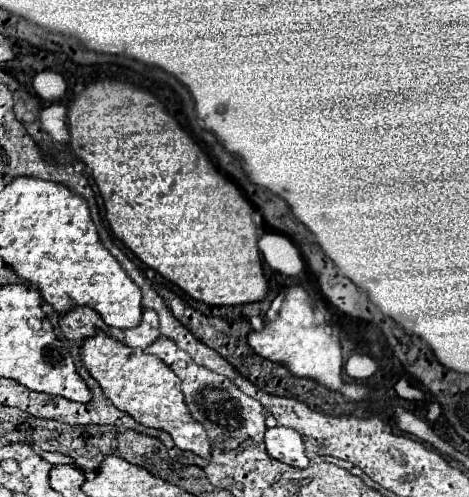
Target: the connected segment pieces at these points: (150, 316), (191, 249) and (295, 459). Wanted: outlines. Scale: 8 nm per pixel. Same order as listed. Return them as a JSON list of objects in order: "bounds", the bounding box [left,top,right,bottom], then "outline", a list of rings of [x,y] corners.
[{"bounds":[124,310,160,350],"outline":[[[144,310],[140,326],[128,328],[128,330],[124,330],[124,334],[126,334],[124,344],[130,346],[130,348],[144,350],[150,344],[154,344],[160,338],[160,328],[158,328],[158,316],[156,316],[156,312],[154,310]]]},{"bounds":[66,80,268,306],"outline":[[[100,80],[100,82],[88,84],[84,88],[84,92],[78,94],[74,98],[74,102],[68,104],[66,118],[68,118],[68,132],[70,132],[70,148],[88,168],[92,168],[96,186],[100,188],[100,194],[102,194],[104,204],[106,204],[106,220],[110,224],[112,234],[118,240],[122,240],[146,266],[154,268],[166,280],[178,284],[192,298],[206,302],[210,306],[238,306],[238,304],[246,304],[246,302],[258,302],[268,294],[268,284],[266,284],[266,278],[262,274],[260,250],[256,244],[258,232],[256,232],[256,224],[252,222],[252,212],[254,212],[252,204],[242,196],[242,192],[238,190],[238,186],[232,180],[218,174],[218,168],[212,164],[208,154],[192,140],[192,136],[186,130],[182,130],[178,126],[178,122],[166,112],[166,108],[162,106],[162,102],[158,98],[154,98],[150,92],[140,90],[128,82]]]},{"bounds":[264,426,310,468],"outline":[[[286,426],[268,428],[264,442],[266,442],[266,452],[274,460],[280,460],[294,468],[306,468],[310,464],[310,460],[304,454],[304,442],[300,434],[292,428]]]}]

